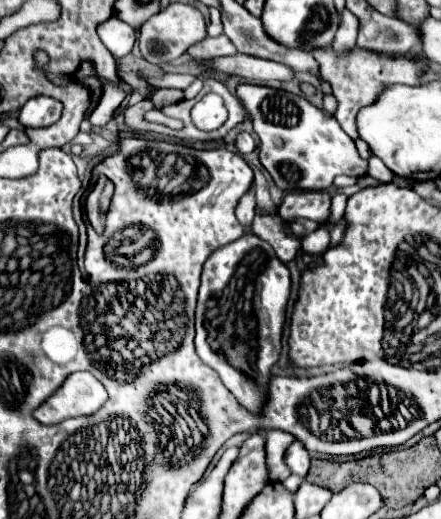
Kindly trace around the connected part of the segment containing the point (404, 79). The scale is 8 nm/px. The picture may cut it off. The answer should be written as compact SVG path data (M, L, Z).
M329 46L323 50L313 50L313 58L319 62L319 76L327 80L333 88L333 96L339 102L339 108L335 112L335 118L339 118L339 124L351 138L357 140L355 136L355 114L359 106L367 106L367 102L373 102L387 86L387 82L397 82L397 84L419 84L419 76L425 70L423 62L407 60L407 58L383 58L379 54L363 54L363 50L351 50L345 54L335 54Z

